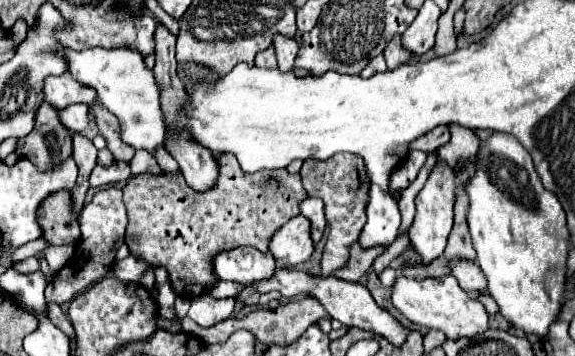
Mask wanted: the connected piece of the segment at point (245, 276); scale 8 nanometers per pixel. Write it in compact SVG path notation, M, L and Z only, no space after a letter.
M235 247L221 251L213 259L213 275L217 279L239 281L245 285L267 279L273 273L273 267L273 255L261 253L253 247Z

